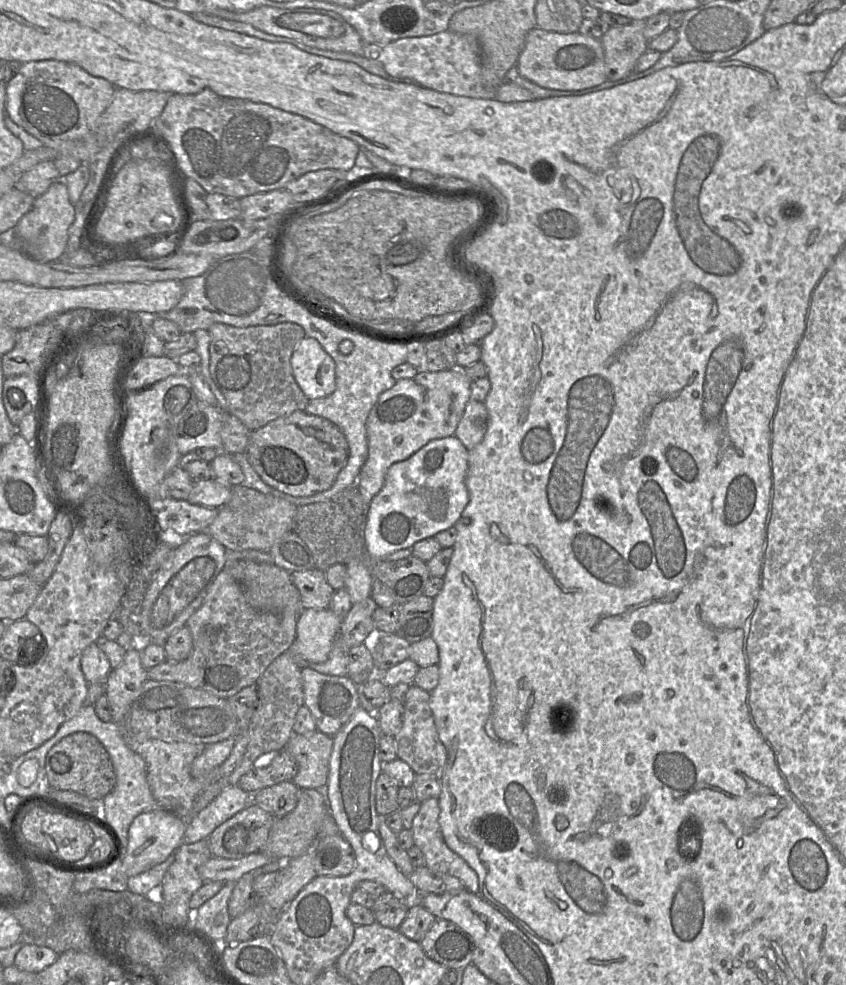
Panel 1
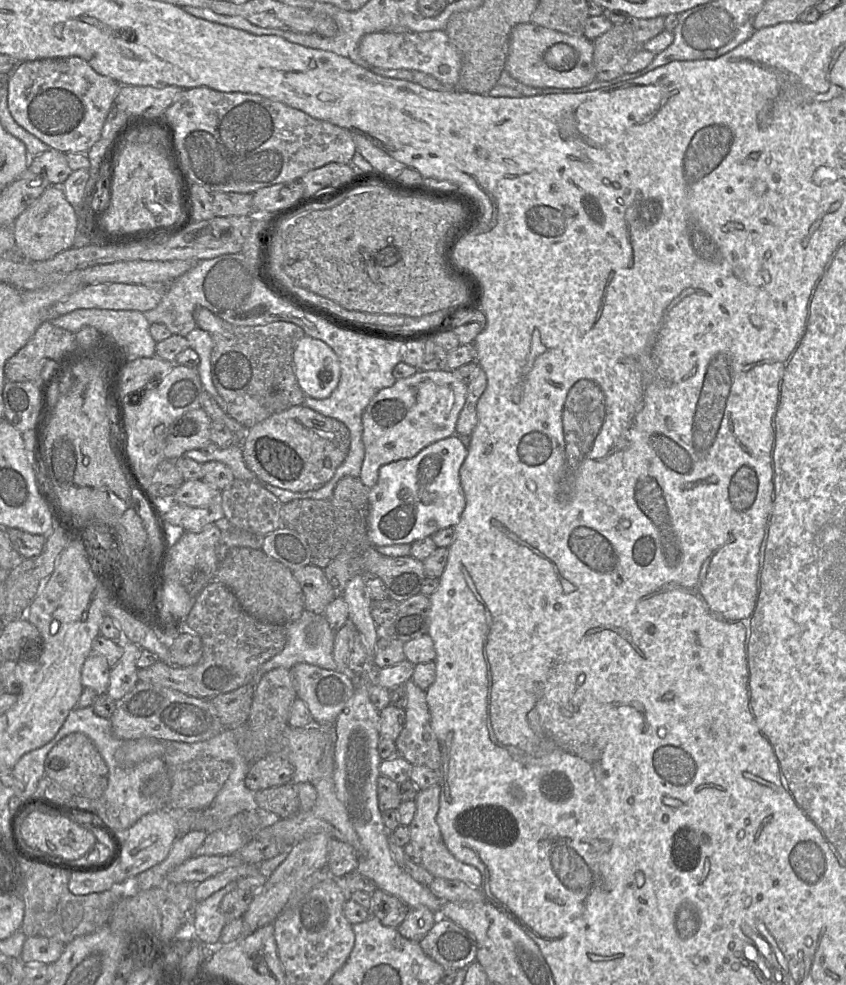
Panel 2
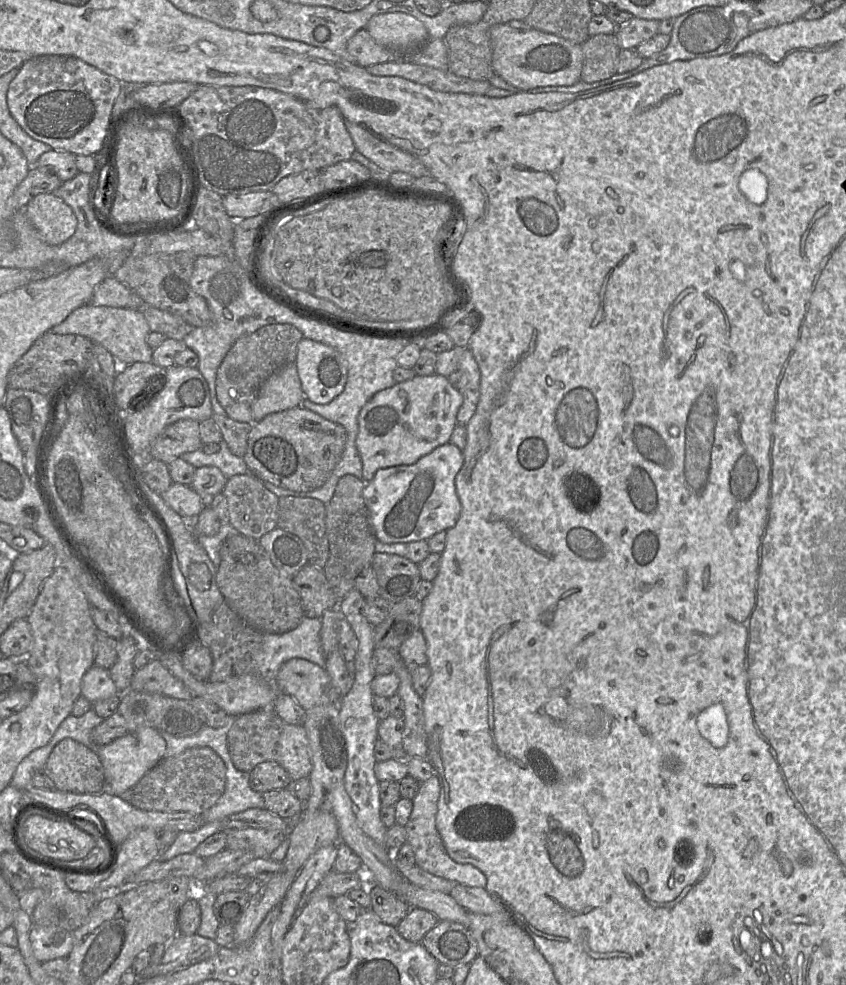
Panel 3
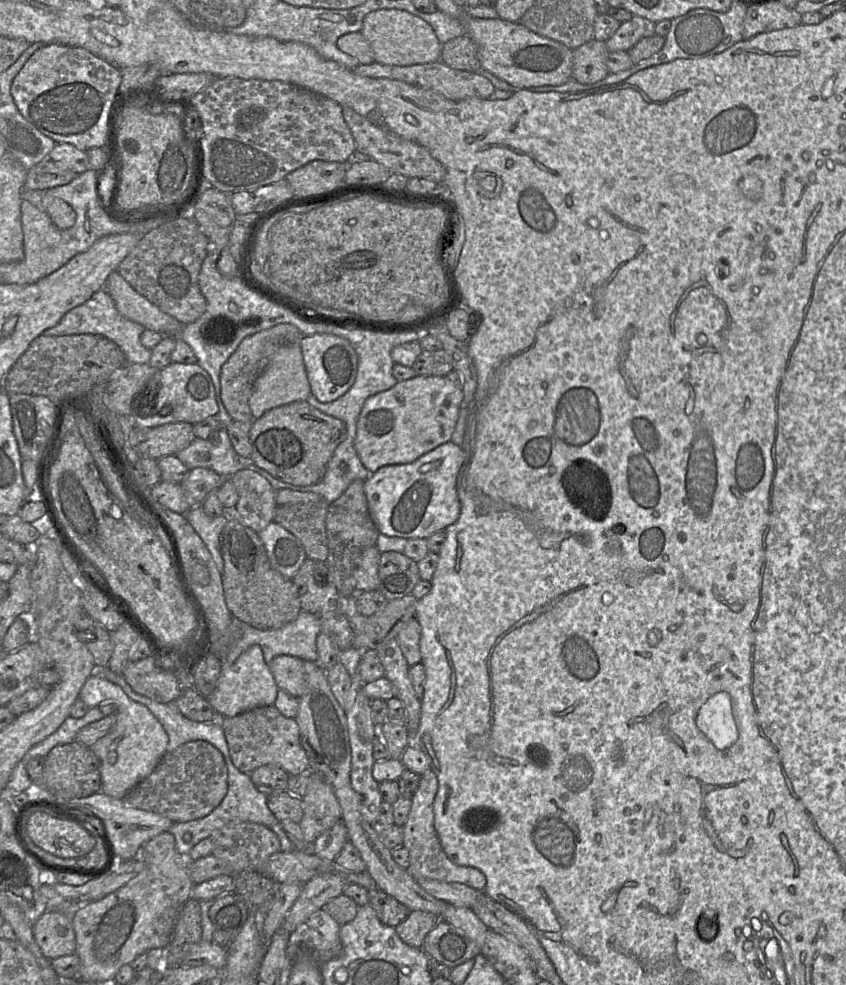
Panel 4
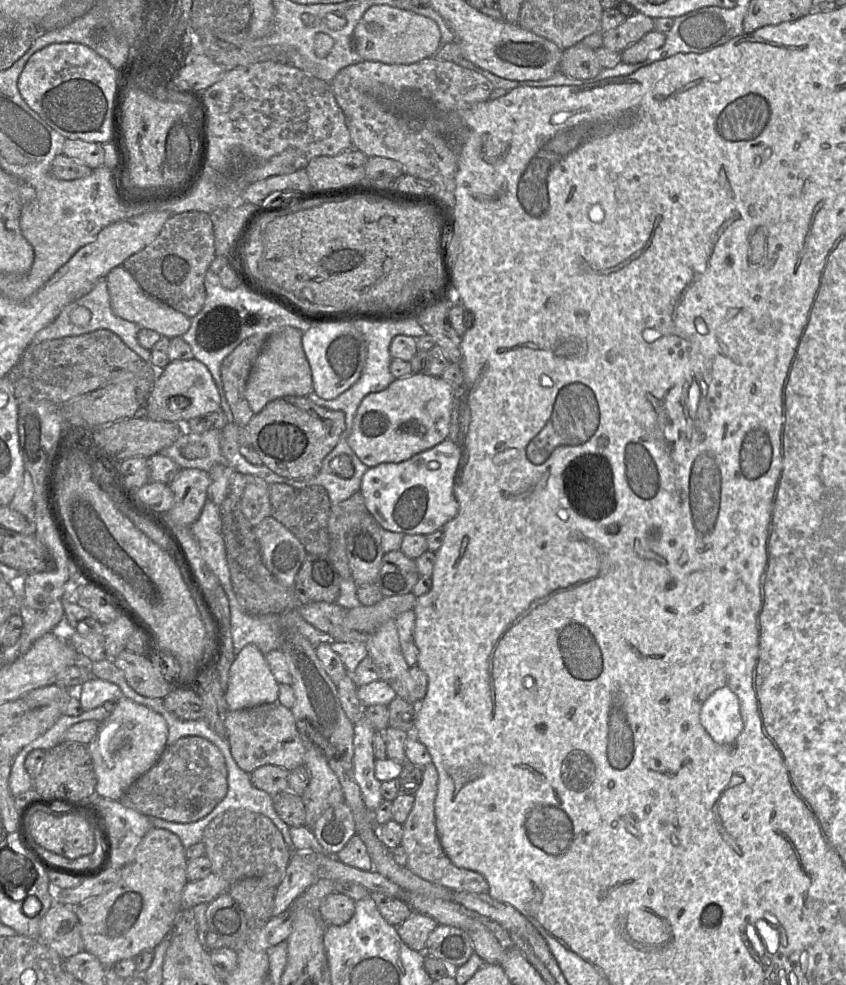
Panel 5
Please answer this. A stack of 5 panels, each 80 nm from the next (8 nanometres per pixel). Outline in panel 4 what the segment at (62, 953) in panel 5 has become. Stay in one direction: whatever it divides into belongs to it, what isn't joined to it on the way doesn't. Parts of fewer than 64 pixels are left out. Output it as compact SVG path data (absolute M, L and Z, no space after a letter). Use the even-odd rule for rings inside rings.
M47 910L32 927L36 944L49 960L71 955L76 950L76 938L70 914Z

